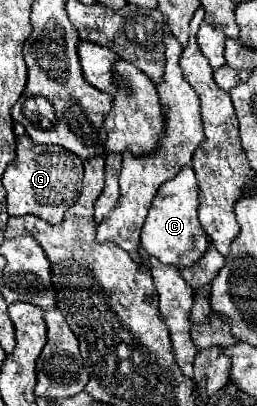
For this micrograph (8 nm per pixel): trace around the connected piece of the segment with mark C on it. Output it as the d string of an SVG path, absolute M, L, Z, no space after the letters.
M190 166L160 186L142 228L142 248L148 252L148 256L154 256L160 262L180 270L196 264L202 258L202 254L208 250L208 238L198 222L198 204L198 182Z

